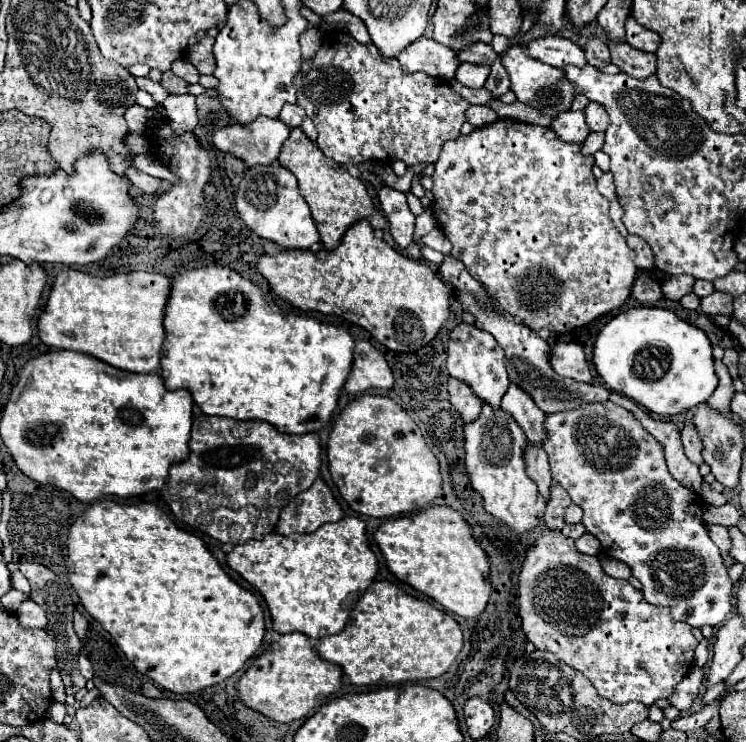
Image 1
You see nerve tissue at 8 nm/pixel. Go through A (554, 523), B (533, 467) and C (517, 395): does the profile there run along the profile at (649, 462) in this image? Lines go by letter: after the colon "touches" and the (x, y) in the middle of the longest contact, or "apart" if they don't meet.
A: touches (564, 489)
B: touches (548, 461)
C: touches (544, 429)

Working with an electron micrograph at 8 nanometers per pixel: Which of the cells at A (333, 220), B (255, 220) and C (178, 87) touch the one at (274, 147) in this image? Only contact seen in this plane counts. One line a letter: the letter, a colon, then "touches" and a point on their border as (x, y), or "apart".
A: touches (282, 144)
B: touches (262, 165)
C: apart

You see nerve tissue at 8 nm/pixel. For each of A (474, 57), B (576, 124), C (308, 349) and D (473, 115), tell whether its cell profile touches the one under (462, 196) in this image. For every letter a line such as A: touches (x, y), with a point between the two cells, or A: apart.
A: apart
B: touches (561, 139)
C: apart
D: touches (486, 124)

